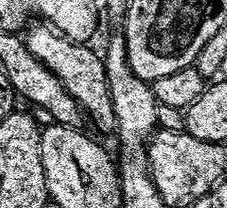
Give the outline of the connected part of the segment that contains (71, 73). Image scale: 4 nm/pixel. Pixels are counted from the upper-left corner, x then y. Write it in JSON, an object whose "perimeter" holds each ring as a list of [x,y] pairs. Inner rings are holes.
{"perimeter":[[[48,22],[34,23],[24,33],[23,39],[25,45],[31,50],[31,54],[35,54],[35,58],[39,58],[39,62],[43,62],[43,66],[47,66],[47,70],[51,70],[51,74],[55,74],[59,82],[63,82],[71,98],[75,98],[75,102],[88,119],[90,116],[97,124],[112,125],[114,123],[105,62],[98,53],[96,56],[89,49],[88,43],[67,38],[63,32]]]}

